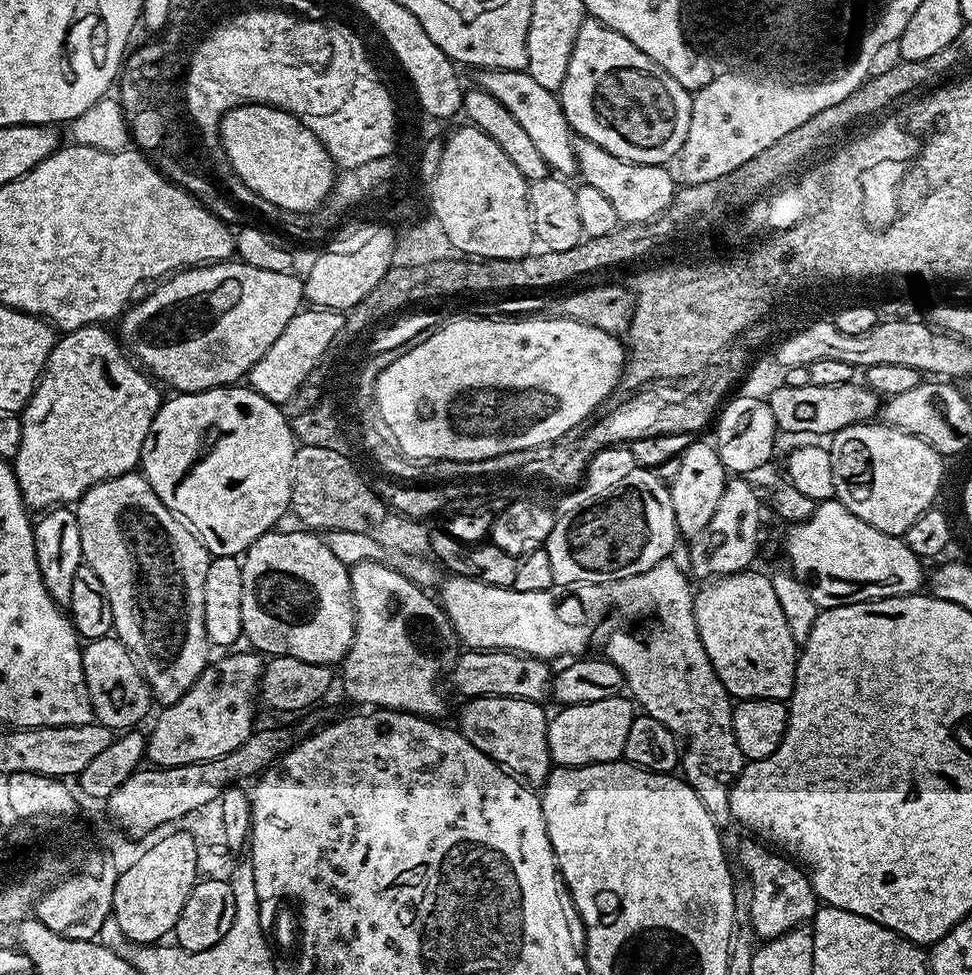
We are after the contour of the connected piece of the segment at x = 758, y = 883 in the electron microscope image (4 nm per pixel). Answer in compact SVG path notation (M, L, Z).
M763 843L760 844L741 846L740 868L748 875L746 903L748 917L752 919L752 931L765 942L784 932L807 925L816 915L818 897L816 891L812 889L812 882L808 879L807 871L799 863L793 862L787 855L777 854Z

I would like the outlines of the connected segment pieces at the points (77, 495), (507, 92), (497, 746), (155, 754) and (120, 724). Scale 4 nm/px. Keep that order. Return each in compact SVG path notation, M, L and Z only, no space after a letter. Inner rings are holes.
M91 324L73 332L63 333L57 339L56 345L50 350L50 358L46 362L44 373L41 374L39 382L36 383L32 397L28 399L28 404L19 413L20 425L22 426L22 446L18 446L18 454L14 457L14 471L20 493L24 499L24 505L29 510L36 510L36 508L51 510L61 506L75 505L76 501L81 500L86 494L86 490L90 490L98 482L118 478L122 474L133 471L141 463L144 455L144 443L150 434L150 426L154 422L162 403L162 395L160 396L159 392L161 389L158 387L157 381L143 367L137 366L129 359L121 341L113 333L112 337L104 328L107 327L100 324Z
M481 68L475 73L475 87L486 90L490 98L498 98L510 114L514 114L514 119L518 121L518 126L526 130L530 142L538 149L538 154L548 164L553 173L561 177L568 178L577 171L576 155L572 145L574 133L572 127L568 125L566 114L560 105L560 97L557 93L546 90L546 86L541 86L535 78L530 78L527 70L494 70L493 68Z
M473 696L460 712L458 730L471 744L478 746L501 768L524 781L529 786L543 785L554 761L548 749L549 713L544 713L544 704L522 698L505 696Z
M229 651L221 660L213 659L204 673L178 698L178 702L161 707L156 725L146 736L146 760L157 768L177 768L187 764L201 764L214 758L222 758L254 731L252 719L256 716L258 693L265 661L261 653Z
M111 635L103 636L101 640L89 640L83 645L82 666L84 667L84 677L88 687L88 696L92 699L92 715L101 724L113 730L132 730L136 724L148 712L148 707L153 707L154 701L152 691L144 680L144 673L141 672L139 664L136 662L131 650L127 648L121 640L113 638Z

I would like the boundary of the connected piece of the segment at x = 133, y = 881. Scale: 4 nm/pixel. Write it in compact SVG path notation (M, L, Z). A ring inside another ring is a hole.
M175 830L161 840L153 839L148 849L129 866L119 873L114 886L112 916L120 927L120 935L136 946L152 946L163 941L164 936L173 931L178 922L178 914L182 914L182 906L186 906L186 898L190 898L193 884L197 883L197 851L194 838L186 830Z

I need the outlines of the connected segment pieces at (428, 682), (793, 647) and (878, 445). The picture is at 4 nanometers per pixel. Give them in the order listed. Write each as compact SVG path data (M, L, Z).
M367 560L351 565L348 577L356 611L356 633L352 649L342 661L345 694L356 704L369 704L367 707L372 710L439 717L444 708L440 675L455 665L462 648L450 618L399 567L387 568L380 560Z
M745 570L734 572L729 576L717 576L709 579L704 588L695 593L694 622L698 626L698 638L702 638L702 646L714 666L716 676L722 682L729 697L741 700L783 700L792 699L792 691L796 685L796 661L798 645L790 634L790 626L786 622L786 614L782 614L782 605L774 594L771 575Z
M869 422L838 430L830 442L835 499L874 530L903 537L919 516L937 503L946 460L922 438L883 422Z

